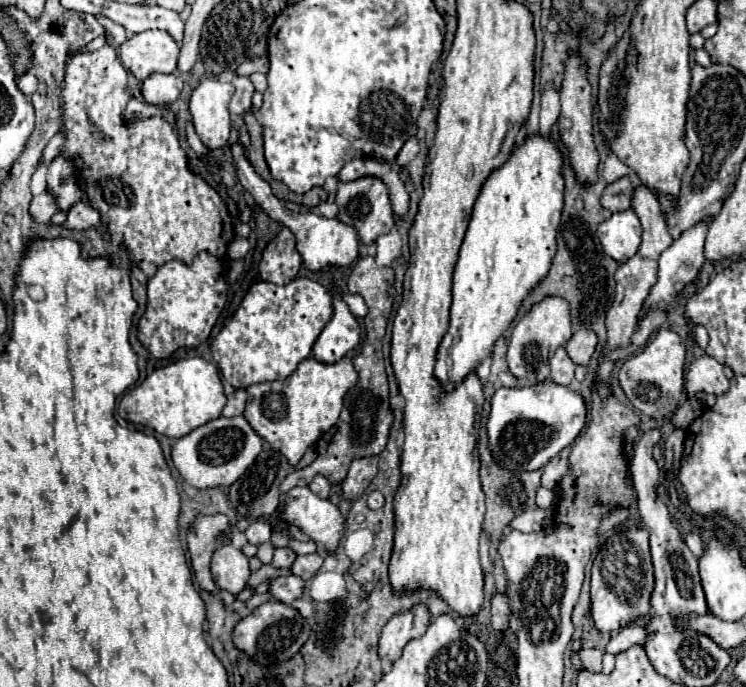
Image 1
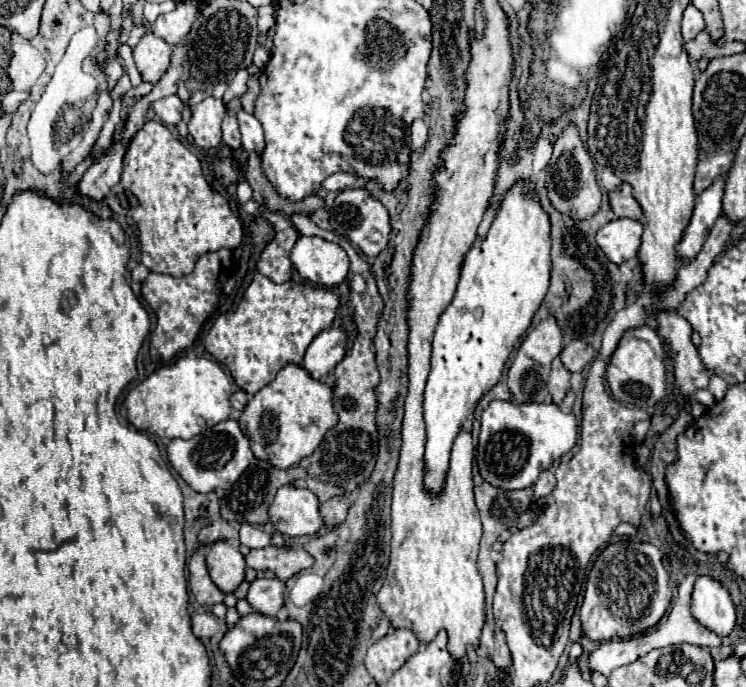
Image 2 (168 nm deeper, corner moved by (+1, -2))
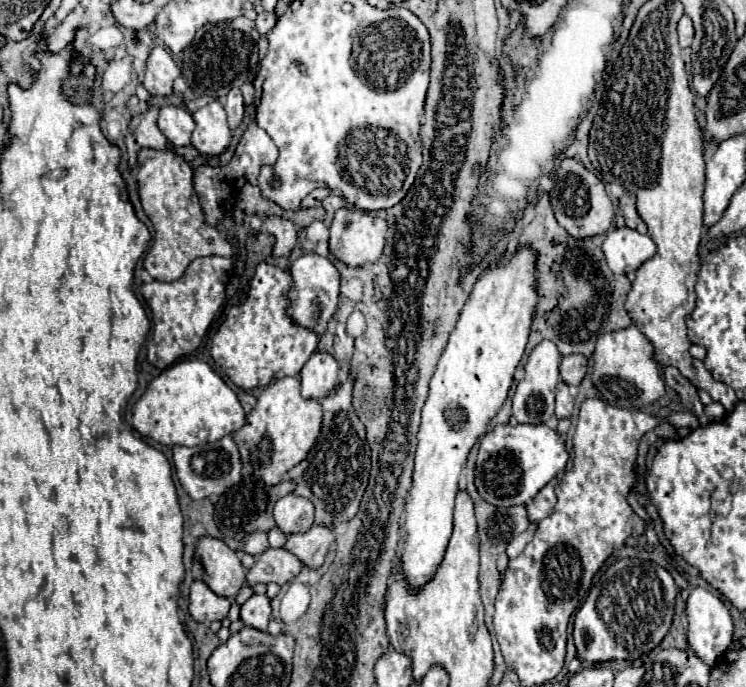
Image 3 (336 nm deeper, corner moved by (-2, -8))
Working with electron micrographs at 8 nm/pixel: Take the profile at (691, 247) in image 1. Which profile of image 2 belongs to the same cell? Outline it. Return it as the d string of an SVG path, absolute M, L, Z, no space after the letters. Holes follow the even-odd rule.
M720 175L712 181L708 189L704 189L698 195L694 215L690 219L690 225L678 243L678 257L682 263L688 263L696 253L702 249L716 217L722 215L722 197L724 197L724 185L726 185L726 175Z

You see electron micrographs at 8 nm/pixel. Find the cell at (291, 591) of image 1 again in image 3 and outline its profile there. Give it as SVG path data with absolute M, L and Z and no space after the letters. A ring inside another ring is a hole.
M263 593L263 595L253 595L251 599L247 599L241 607L243 613L243 623L261 631L267 631L267 623L271 619L271 599Z

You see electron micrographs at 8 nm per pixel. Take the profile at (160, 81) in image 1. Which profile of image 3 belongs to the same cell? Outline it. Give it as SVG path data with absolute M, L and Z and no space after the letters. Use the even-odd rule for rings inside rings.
M165 105L159 111L159 129L161 133L175 145L175 147L189 147L191 145L191 133L195 129L193 117L177 107L177 105Z

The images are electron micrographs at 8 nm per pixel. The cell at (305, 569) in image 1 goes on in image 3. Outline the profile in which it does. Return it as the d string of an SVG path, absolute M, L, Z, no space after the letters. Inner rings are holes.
M267 549L255 561L255 565L247 573L247 585L255 583L277 583L285 585L293 581L303 569L303 563L287 549Z

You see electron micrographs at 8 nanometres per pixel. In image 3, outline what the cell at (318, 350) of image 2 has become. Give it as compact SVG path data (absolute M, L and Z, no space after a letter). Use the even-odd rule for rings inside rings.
M313 353L309 361L303 365L299 377L301 377L301 395L305 399L321 399L333 387L337 385L337 375L339 375L339 365L337 359L331 353Z

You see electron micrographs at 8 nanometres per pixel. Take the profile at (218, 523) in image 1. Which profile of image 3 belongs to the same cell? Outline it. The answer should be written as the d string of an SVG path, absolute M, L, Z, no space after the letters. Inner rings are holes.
M201 579L193 581L191 593L189 593L189 613L199 623L211 623L211 621L223 621L229 613L229 599L215 595Z

